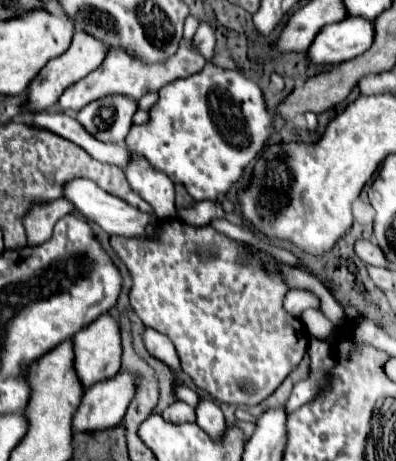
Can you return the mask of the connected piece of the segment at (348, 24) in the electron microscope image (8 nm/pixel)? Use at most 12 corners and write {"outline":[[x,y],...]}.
{"outline":[[348,16],[318,32],[306,52],[314,66],[364,54],[374,24]]}

